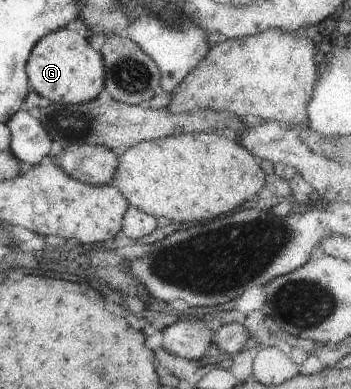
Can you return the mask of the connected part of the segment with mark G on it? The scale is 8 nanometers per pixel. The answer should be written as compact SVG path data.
M59 28L41 37L31 49L26 64L30 88L43 102L76 105L96 99L104 92L104 68L100 54L91 48L88 38L75 31Z

